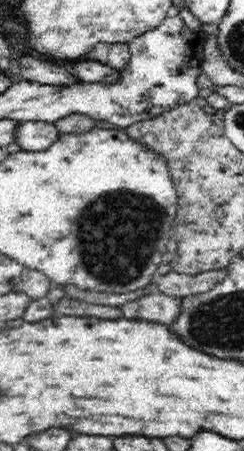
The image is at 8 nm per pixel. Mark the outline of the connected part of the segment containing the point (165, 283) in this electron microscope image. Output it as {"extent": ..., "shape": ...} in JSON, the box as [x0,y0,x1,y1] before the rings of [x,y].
{"extent":[153,268,226,298],"shape":[[[226,268],[209,270],[196,275],[183,274],[171,270],[165,275],[156,275],[153,281],[156,284],[156,288],[158,288],[157,292],[175,298],[182,298],[211,290],[226,276]]]}

